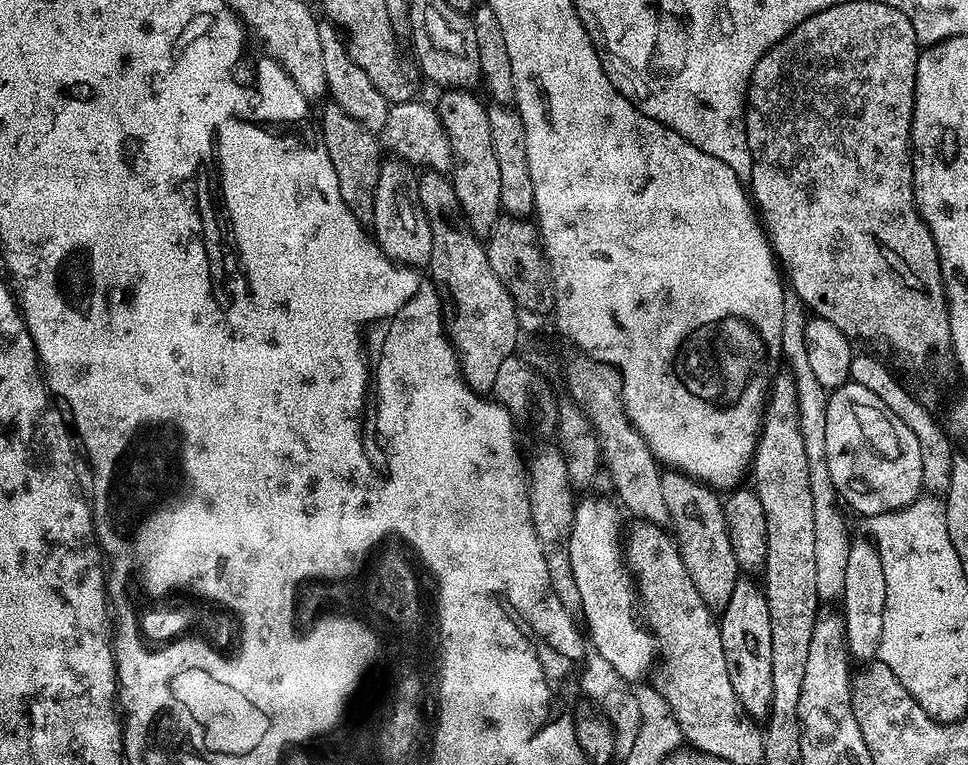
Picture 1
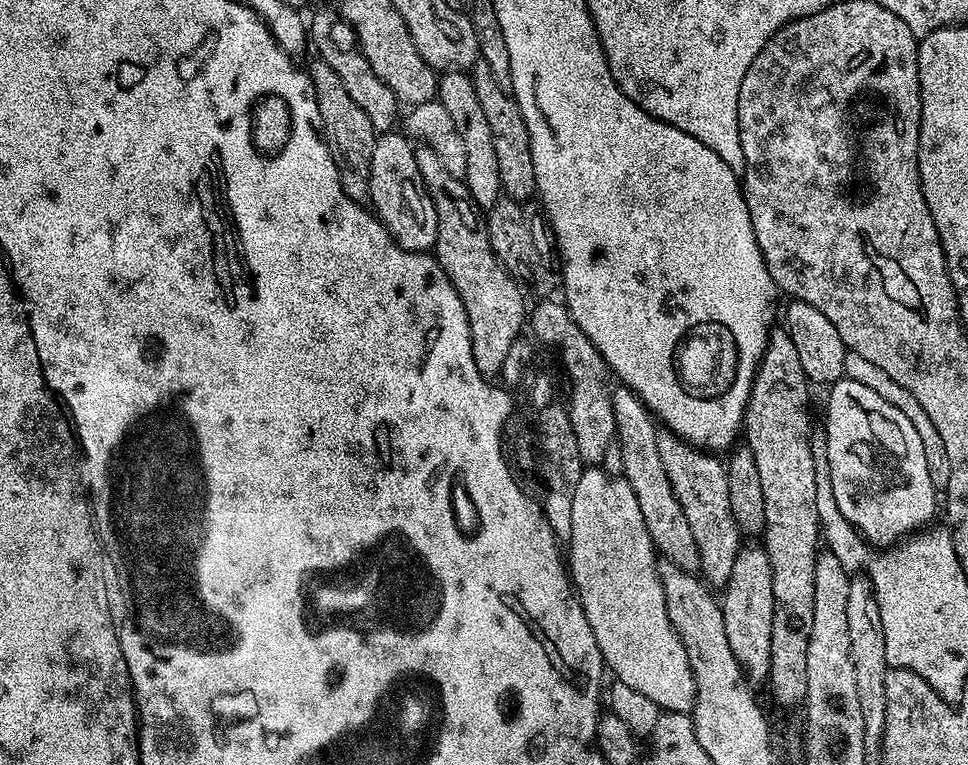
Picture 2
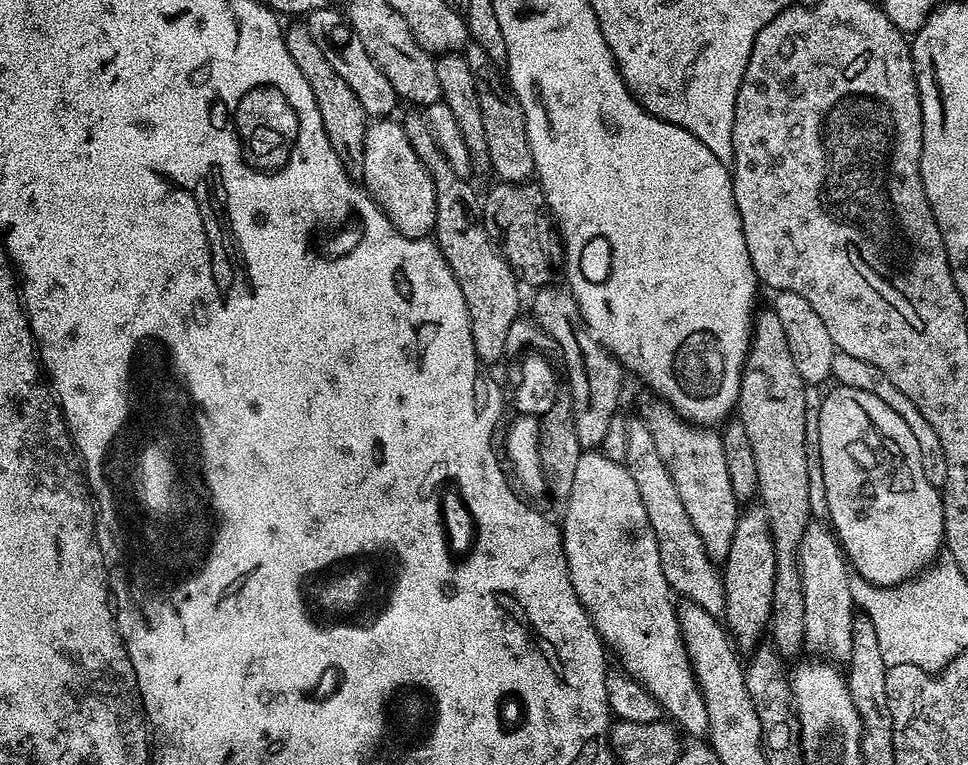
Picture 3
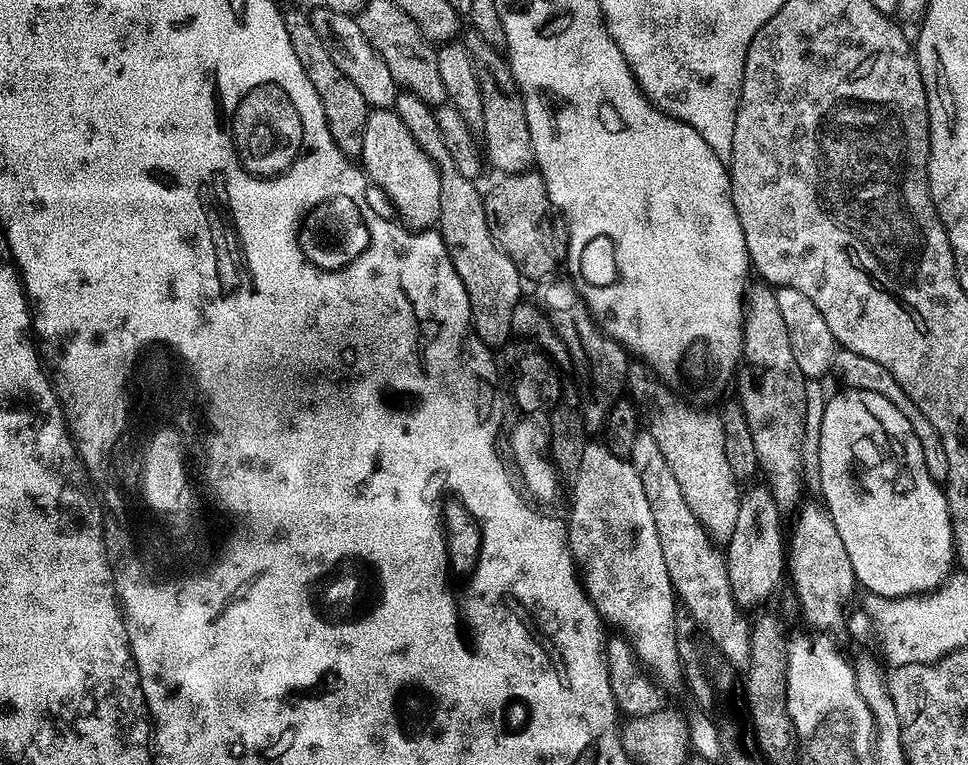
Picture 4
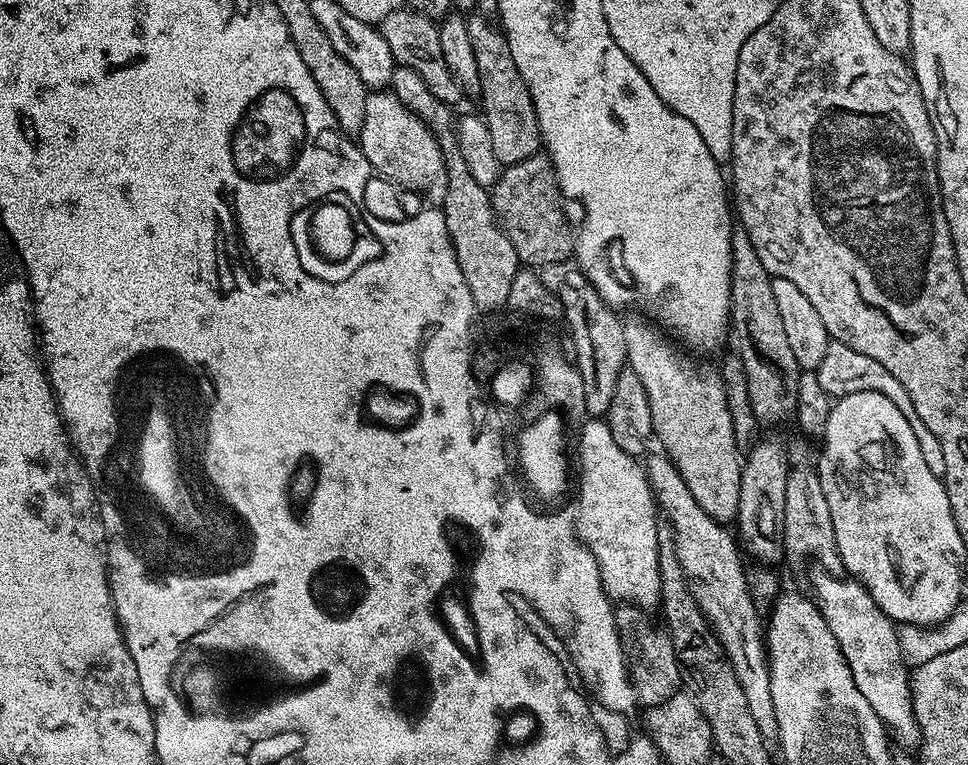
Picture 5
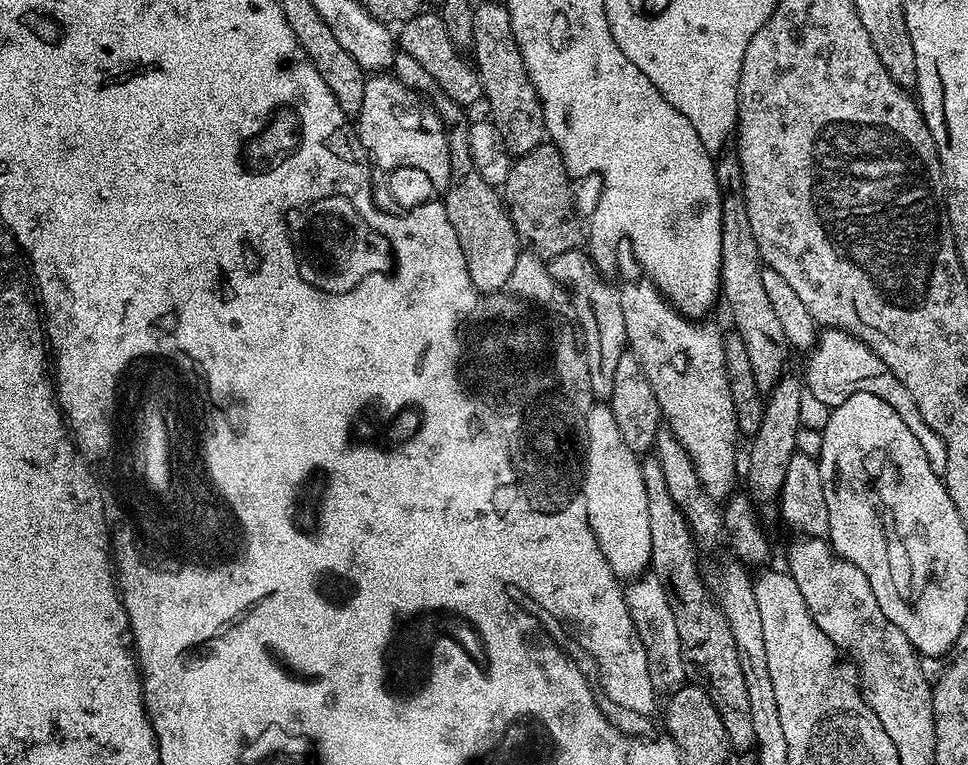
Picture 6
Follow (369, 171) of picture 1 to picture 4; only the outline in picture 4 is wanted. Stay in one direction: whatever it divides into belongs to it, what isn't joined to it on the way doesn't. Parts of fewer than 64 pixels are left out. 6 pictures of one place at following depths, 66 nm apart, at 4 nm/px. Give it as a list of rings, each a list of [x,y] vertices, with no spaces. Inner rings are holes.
[[[289,7],[284,12],[286,35],[290,37],[290,46],[294,46],[294,54],[298,54],[298,62],[302,62],[302,70],[306,70],[306,78],[318,90],[318,98],[322,102],[322,110],[326,114],[326,126],[330,126],[330,138],[348,156],[359,157],[362,150],[362,134],[366,134],[366,118],[370,106],[366,98],[362,98],[358,86],[334,66],[334,58],[330,58],[330,50],[326,50],[326,42],[318,38],[318,30],[314,30],[312,17],[307,11]]]

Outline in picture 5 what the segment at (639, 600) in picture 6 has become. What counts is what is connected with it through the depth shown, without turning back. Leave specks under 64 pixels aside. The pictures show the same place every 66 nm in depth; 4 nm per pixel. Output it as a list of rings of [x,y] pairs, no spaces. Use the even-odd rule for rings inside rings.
[[[621,603],[616,608],[616,625],[626,649],[632,689],[636,691],[636,699],[644,708],[653,708],[669,700],[674,693],[681,691],[682,681],[680,663],[676,661],[671,635],[648,616],[651,615],[645,609],[633,604]]]

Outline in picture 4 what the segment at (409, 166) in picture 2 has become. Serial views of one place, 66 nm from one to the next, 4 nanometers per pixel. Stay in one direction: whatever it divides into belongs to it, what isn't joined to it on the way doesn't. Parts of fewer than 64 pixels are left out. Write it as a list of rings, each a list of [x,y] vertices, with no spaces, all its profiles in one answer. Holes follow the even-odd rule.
[[[378,108],[369,111],[359,159],[369,181],[388,195],[389,202],[396,207],[395,215],[407,227],[426,230],[439,221],[442,202],[440,175],[426,150],[422,150],[422,146],[414,140],[414,134],[410,134],[406,122],[398,118],[395,110]]]

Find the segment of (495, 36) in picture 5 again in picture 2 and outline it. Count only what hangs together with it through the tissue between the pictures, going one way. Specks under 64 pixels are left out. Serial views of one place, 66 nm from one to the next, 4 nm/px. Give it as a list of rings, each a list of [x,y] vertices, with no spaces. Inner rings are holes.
[[[480,62],[471,69],[474,91],[478,94],[478,103],[482,106],[482,115],[490,125],[490,134],[494,137],[494,154],[498,157],[498,178],[503,195],[509,200],[531,201],[537,195],[534,178],[534,154],[530,150],[530,134],[526,130],[526,118],[516,105],[509,89],[498,86],[498,78],[490,66]]]

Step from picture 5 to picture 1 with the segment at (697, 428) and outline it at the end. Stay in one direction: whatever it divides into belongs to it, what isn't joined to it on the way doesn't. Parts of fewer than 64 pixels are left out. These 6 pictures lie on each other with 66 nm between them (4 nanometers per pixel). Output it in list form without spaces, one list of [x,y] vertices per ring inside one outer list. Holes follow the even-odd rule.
[[[667,469],[660,476],[662,498],[665,499],[669,521],[676,532],[674,536],[683,565],[708,608],[723,611],[740,579],[737,559],[730,545],[729,530],[726,529],[723,499],[703,481],[677,469]]]

